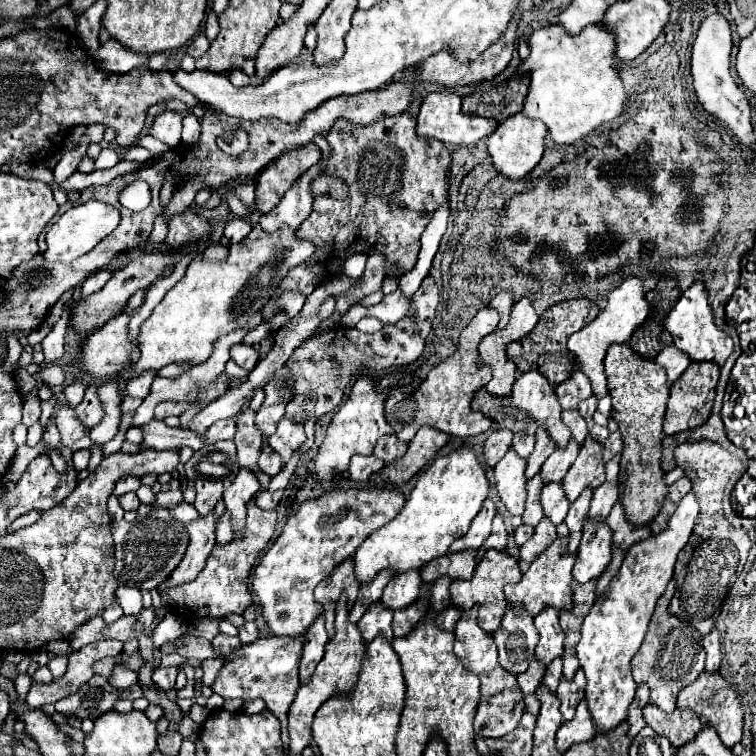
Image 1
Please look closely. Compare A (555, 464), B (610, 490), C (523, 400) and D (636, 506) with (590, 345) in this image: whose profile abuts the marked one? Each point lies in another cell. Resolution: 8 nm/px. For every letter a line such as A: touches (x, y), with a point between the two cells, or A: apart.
A: apart
B: apart
C: apart
D: touches (603, 362)

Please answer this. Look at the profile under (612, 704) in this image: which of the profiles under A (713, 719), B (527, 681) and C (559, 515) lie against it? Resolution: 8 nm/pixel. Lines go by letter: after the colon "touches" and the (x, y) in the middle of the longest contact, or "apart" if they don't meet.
A: apart
B: apart
C: apart

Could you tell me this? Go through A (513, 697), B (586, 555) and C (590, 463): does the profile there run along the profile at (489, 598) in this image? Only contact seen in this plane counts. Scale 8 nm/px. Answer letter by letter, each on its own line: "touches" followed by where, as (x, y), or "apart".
A: touches (477, 619)
B: apart
C: apart

